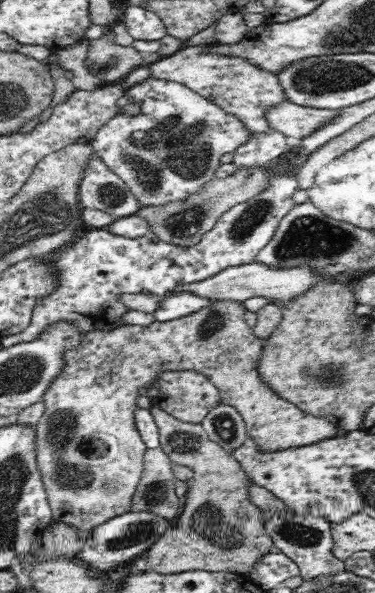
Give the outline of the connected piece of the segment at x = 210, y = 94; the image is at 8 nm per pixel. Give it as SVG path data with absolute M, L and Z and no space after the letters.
M209 45L200 47L182 47L168 57L148 65L152 77L166 79L186 85L194 92L220 106L222 110L238 117L246 129L252 133L270 130L266 112L282 102L288 101L278 77L271 72L260 70L239 56L220 56L209 52Z

